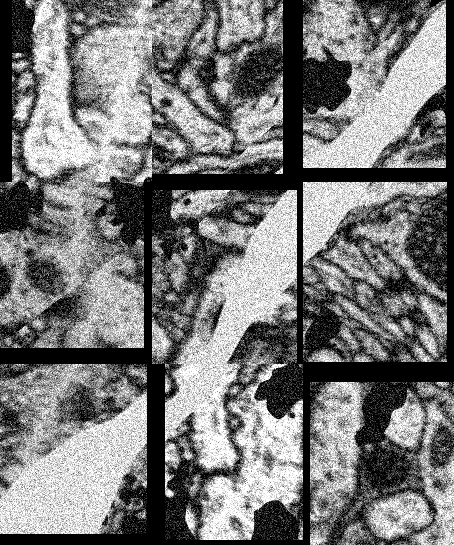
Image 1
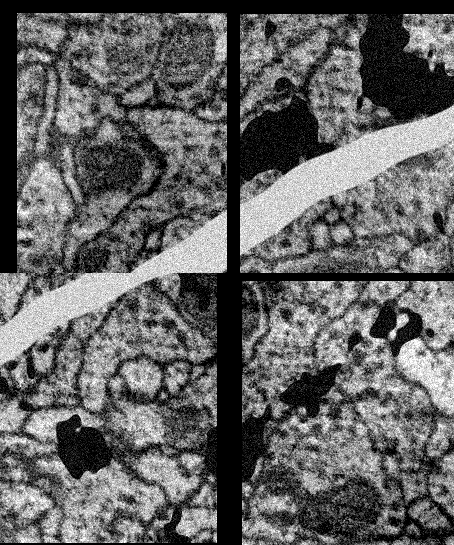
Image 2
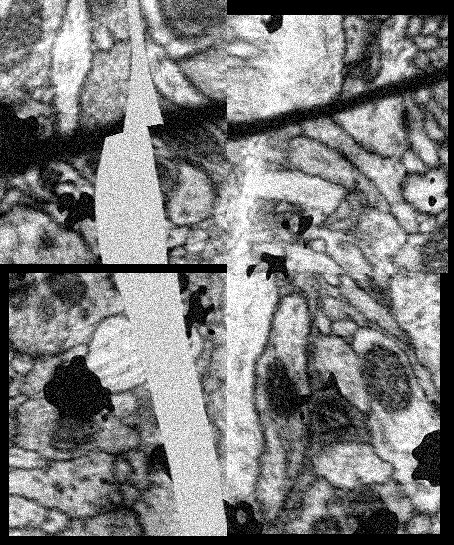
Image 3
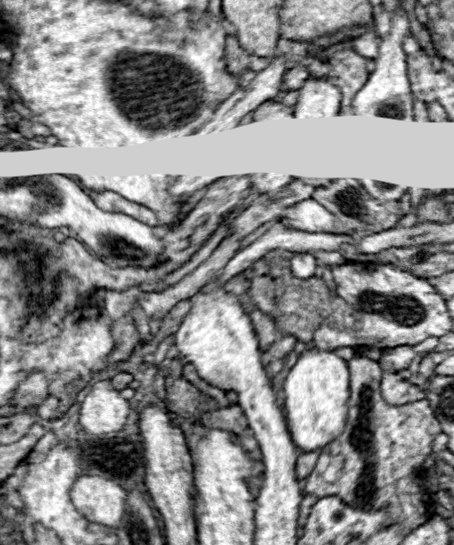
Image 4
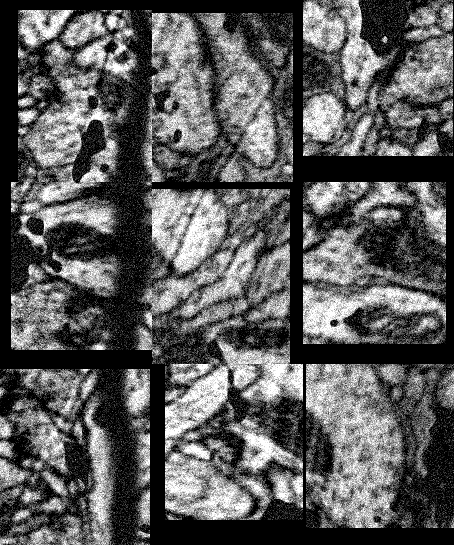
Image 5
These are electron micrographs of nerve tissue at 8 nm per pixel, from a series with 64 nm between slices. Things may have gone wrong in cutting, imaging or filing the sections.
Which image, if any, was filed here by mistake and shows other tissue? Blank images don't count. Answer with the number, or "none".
2

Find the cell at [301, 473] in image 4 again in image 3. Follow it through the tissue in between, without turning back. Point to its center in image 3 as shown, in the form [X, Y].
[123, 405]

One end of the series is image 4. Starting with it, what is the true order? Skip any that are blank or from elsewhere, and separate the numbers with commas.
4, 5, 1, 3

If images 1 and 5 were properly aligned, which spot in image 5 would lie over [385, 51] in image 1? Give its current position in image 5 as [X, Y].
[376, 421]

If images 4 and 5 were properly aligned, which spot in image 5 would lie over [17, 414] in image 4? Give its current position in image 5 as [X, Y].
[404, 120]

